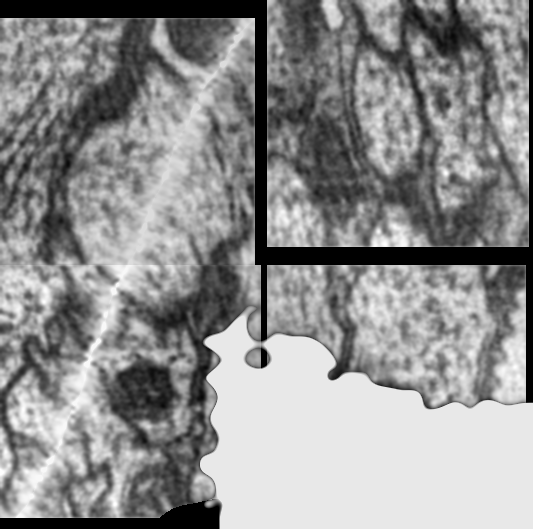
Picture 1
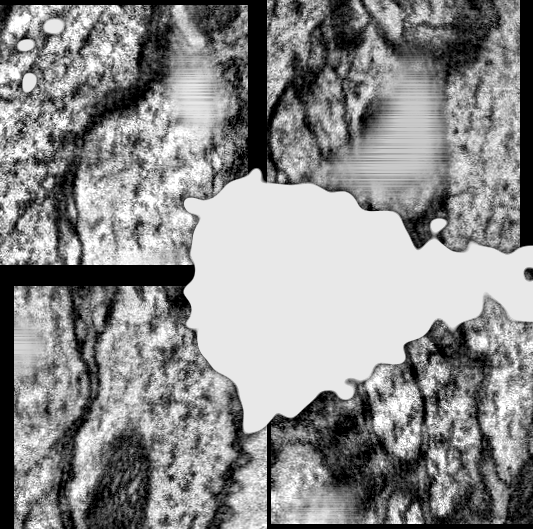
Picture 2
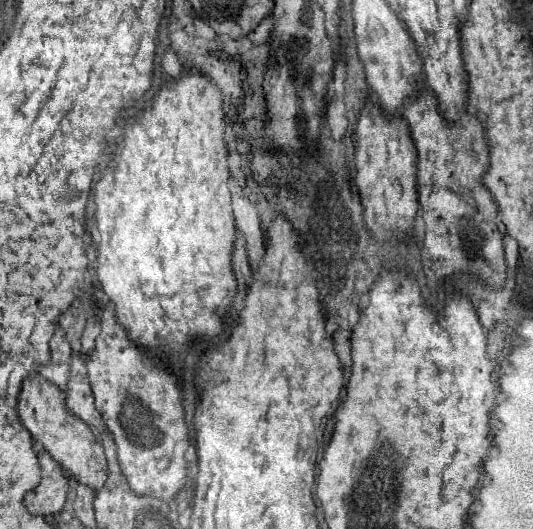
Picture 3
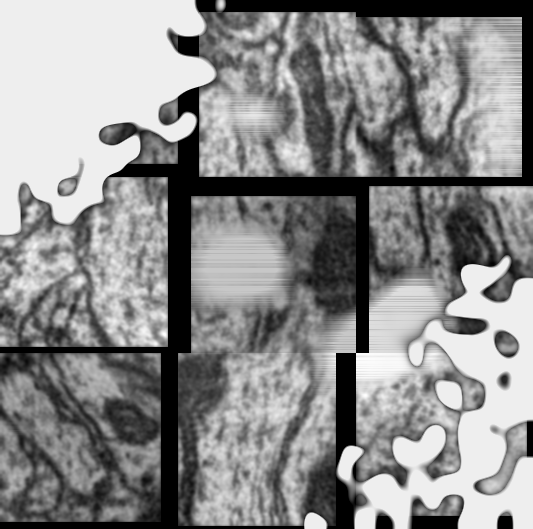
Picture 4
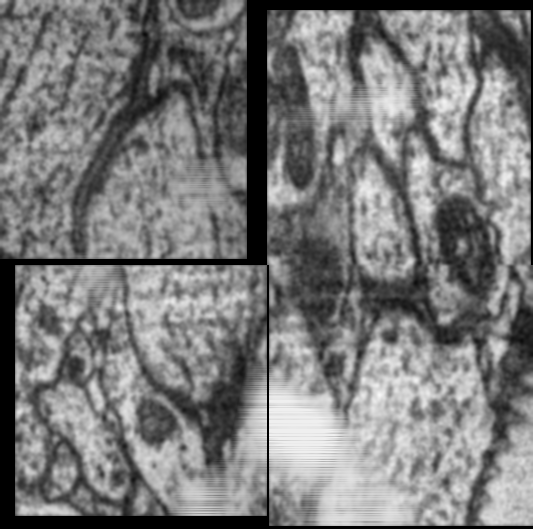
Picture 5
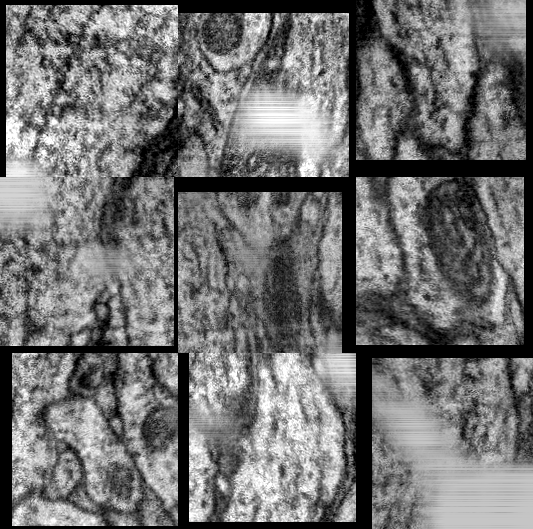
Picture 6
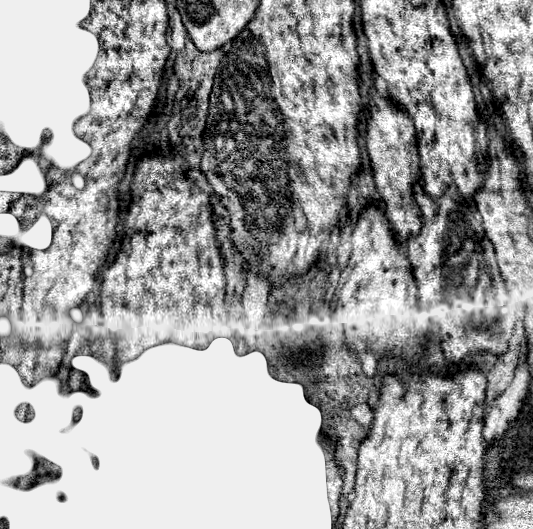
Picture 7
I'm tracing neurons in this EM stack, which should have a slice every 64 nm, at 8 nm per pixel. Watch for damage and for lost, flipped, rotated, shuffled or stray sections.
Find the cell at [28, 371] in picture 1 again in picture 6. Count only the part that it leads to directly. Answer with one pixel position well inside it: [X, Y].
[109, 475]

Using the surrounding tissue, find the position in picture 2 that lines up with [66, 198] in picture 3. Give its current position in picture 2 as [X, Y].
[44, 190]

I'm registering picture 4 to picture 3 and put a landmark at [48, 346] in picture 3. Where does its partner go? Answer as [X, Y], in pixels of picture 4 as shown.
[17, 324]

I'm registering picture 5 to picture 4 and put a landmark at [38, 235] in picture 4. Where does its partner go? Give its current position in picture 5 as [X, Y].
[29, 232]

